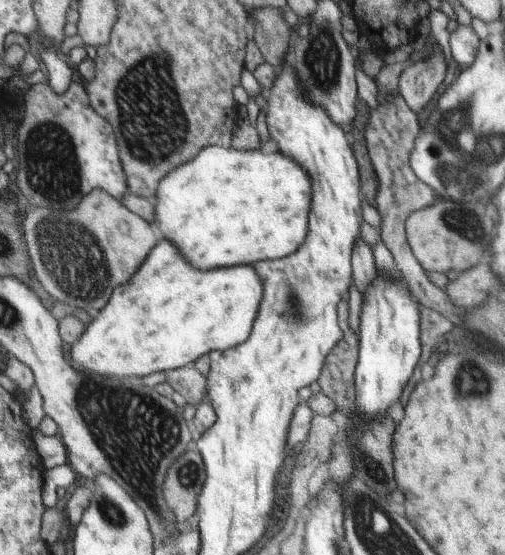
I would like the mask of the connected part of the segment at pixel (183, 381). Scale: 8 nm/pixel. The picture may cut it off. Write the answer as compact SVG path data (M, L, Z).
M186 365L176 370L165 372L166 382L174 392L178 392L182 398L192 398L194 402L200 402L200 398L206 392L206 378L194 370L192 366Z

